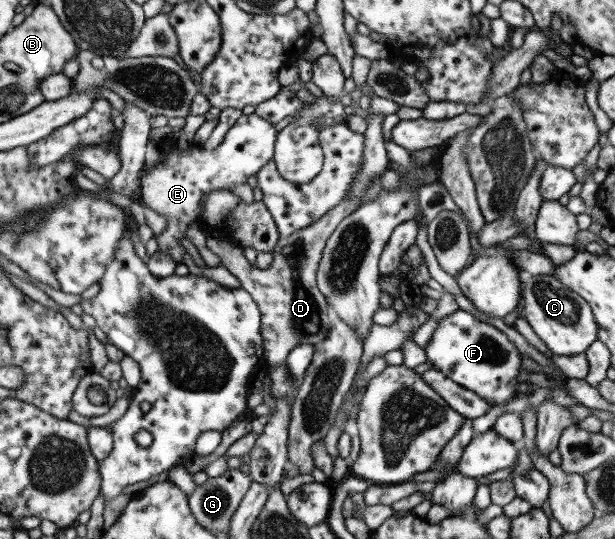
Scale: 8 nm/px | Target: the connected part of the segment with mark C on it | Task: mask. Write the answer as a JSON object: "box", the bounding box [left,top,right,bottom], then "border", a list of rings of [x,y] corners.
{"box":[520,271,597,355],"border":[[[521,271],[520,295],[524,301],[523,315],[535,335],[554,355],[573,355],[584,351],[597,339],[592,311],[587,302],[574,291],[561,285],[550,275],[531,275]]]}

